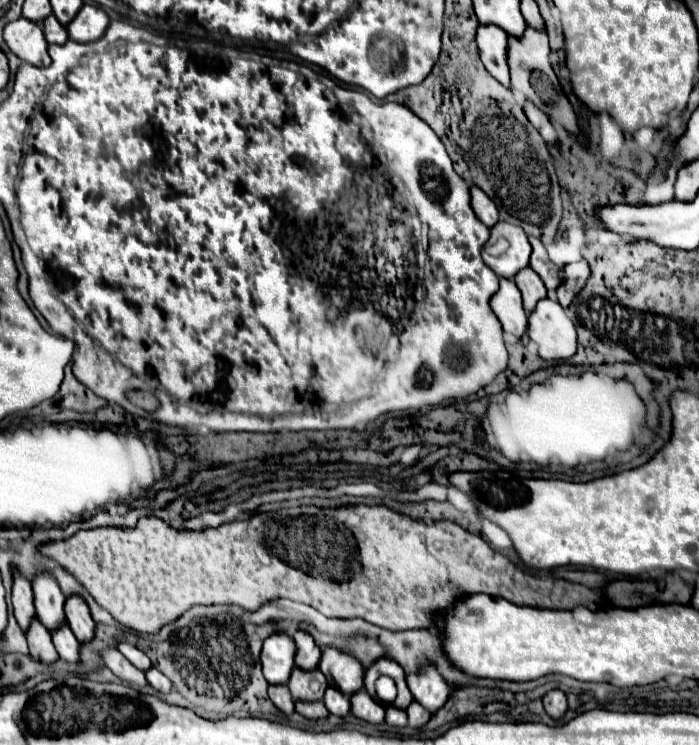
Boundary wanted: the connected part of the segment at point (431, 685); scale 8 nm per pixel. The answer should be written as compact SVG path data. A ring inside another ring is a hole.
M426 667L420 675L408 675L408 689L426 711L436 713L450 697L450 687L434 667Z

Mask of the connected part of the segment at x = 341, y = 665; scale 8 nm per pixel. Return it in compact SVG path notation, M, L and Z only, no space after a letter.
M326 649L318 669L324 673L328 685L340 689L344 695L354 695L364 687L364 669L360 661L352 655L340 653L338 649Z

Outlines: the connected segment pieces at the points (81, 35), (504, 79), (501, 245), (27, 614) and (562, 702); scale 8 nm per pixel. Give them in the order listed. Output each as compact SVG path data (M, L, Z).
M84 5L66 29L72 41L90 43L90 41L98 41L106 33L108 25L110 25L110 19L100 7Z
M480 25L476 33L480 57L488 73L504 87L510 87L508 69L508 33L496 25Z
M500 221L492 227L492 235L482 249L482 259L498 277L512 279L518 273L514 267L528 267L530 251L526 233L518 225Z
M16 577L16 581L14 581L12 607L14 607L14 617L20 625L20 629L22 631L30 629L30 623L36 617L36 607L34 607L32 585L30 585L30 581L24 581L24 577Z
M558 689L548 691L542 701L544 701L546 713L548 713L552 719L560 719L560 717L566 713L566 709L568 709L568 705L566 705L566 695L564 695L562 691L558 691Z

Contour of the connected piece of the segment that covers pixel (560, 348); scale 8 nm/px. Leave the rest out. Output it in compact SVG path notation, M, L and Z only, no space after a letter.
M556 299L538 301L534 313L528 317L528 337L538 345L538 353L546 361L562 361L576 353L576 327Z

